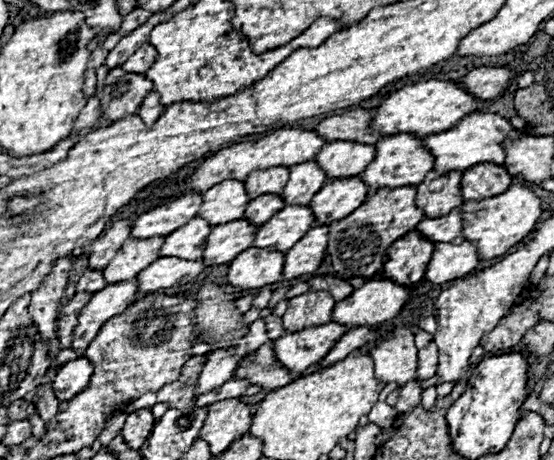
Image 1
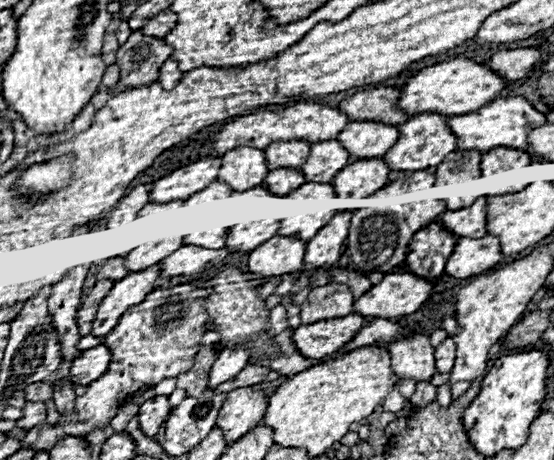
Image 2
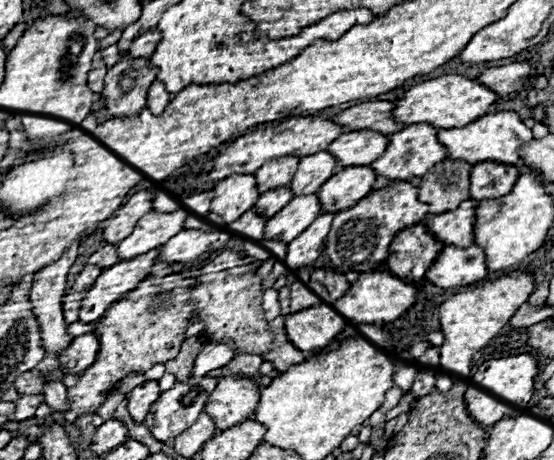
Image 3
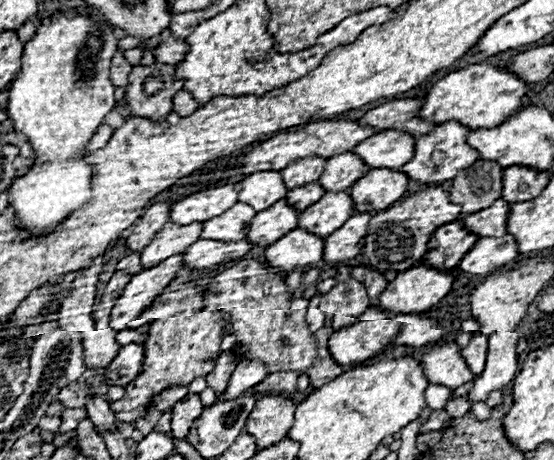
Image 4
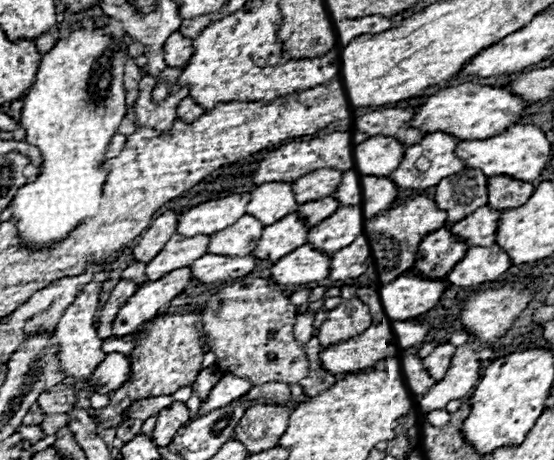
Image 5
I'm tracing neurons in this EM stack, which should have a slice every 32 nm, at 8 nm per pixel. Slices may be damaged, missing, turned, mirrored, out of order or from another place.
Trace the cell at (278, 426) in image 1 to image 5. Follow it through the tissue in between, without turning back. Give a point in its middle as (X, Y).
(331, 435)

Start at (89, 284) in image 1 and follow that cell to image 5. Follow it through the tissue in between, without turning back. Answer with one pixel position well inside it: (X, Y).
(138, 273)

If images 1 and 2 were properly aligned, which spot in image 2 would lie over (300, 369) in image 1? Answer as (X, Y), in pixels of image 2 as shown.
(315, 358)

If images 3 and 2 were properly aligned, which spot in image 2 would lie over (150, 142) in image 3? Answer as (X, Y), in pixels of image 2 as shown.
(161, 113)

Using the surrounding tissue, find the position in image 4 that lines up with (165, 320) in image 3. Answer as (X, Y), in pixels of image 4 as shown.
(204, 329)

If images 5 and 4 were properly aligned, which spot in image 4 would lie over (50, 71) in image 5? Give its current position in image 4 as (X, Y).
(33, 60)

